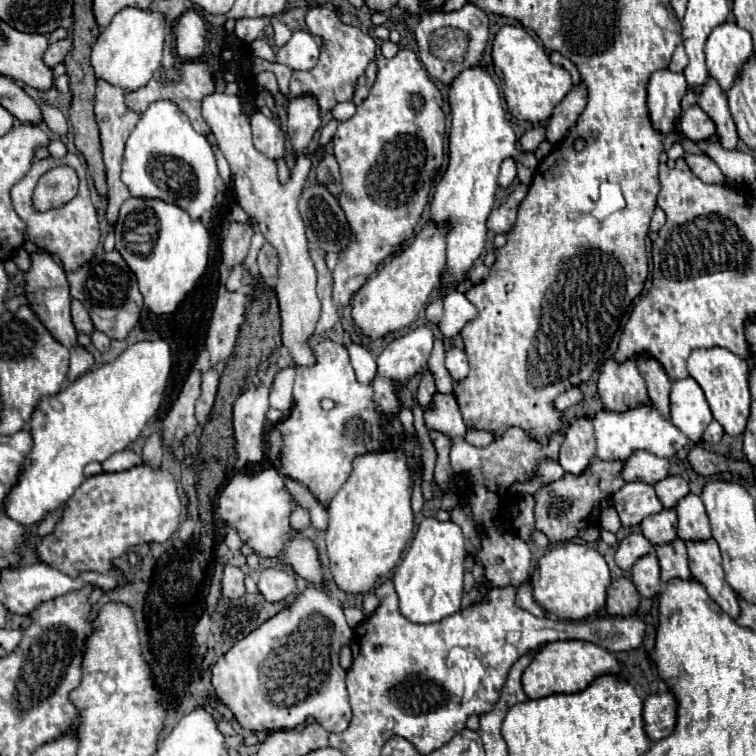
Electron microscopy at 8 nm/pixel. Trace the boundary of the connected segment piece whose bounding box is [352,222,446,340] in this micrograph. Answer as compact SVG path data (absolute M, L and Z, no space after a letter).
M428 222L418 234L416 240L400 252L400 256L392 256L352 298L352 318L358 330L372 338L384 338L396 330L410 326L422 306L428 302L432 290L440 284L440 274L446 262L446 230L442 226L434 226Z

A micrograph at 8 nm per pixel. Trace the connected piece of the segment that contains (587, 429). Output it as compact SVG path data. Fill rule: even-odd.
M576 416L564 430L560 448L560 466L572 474L580 474L596 456L596 440L590 416Z

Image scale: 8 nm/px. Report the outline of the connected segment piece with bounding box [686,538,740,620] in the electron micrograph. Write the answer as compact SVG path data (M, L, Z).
M714 538L688 540L686 550L688 550L688 566L690 566L692 576L696 580L700 580L706 586L710 598L726 614L730 614L736 620L740 614L740 606L738 606L736 592L724 580L724 570L720 564L722 558L720 558L720 550L718 550L716 540Z

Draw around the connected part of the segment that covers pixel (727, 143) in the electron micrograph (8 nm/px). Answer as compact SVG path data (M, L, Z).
M710 76L698 94L698 106L714 120L716 134L720 136L720 144L728 150L734 150L738 144L738 134L728 110L728 100L720 84Z

